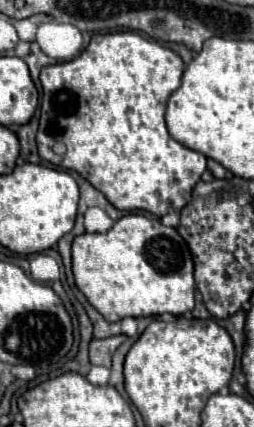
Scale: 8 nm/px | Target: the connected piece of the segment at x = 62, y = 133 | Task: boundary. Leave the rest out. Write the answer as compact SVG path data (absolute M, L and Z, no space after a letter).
M137 32L95 34L77 58L41 70L43 102L37 134L39 156L55 166L79 172L119 210L145 210L155 216L165 216L169 210L181 212L191 202L193 188L207 170L205 154L179 144L169 136L165 124L167 102L181 86L183 72L185 64L179 54Z

